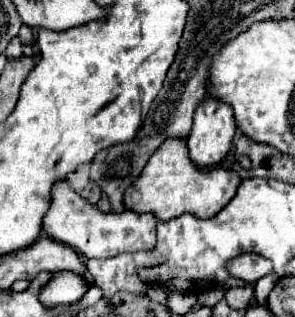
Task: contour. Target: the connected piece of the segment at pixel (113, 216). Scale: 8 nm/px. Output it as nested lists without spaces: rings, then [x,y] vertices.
[[[64,181],[56,183],[52,191],[52,207],[46,213],[42,227],[52,239],[74,247],[88,259],[106,259],[120,253],[146,251],[156,243],[156,217],[152,213],[136,213],[128,209],[122,213],[102,213]]]

